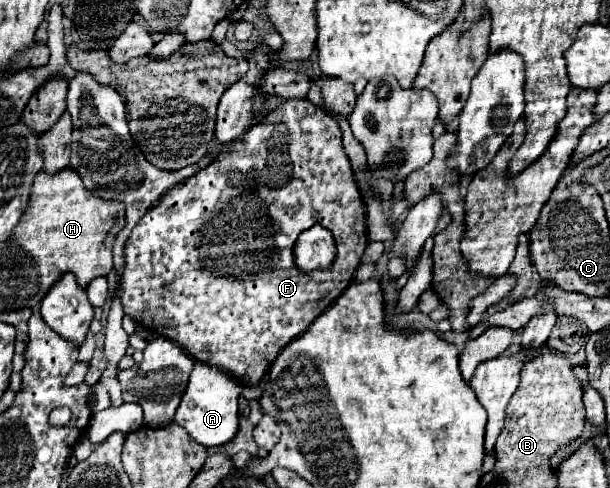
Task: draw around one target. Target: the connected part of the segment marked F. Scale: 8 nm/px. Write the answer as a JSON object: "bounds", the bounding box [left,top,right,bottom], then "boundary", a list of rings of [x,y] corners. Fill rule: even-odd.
{"bounds":[119,100,367,386],"boundary":[[[287,100],[287,102],[281,102],[277,110],[269,112],[259,124],[255,124],[245,134],[245,138],[233,146],[233,152],[227,152],[227,156],[223,156],[223,160],[219,158],[211,166],[199,170],[189,180],[173,186],[165,196],[161,196],[159,204],[153,206],[139,220],[139,224],[133,228],[133,232],[131,232],[131,236],[127,240],[127,248],[125,248],[125,256],[123,256],[125,258],[125,268],[123,268],[123,276],[119,276],[119,288],[123,288],[123,292],[119,292],[119,298],[121,298],[121,304],[123,304],[123,312],[127,316],[131,316],[147,332],[155,332],[159,336],[165,336],[165,338],[177,342],[195,360],[199,360],[203,364],[223,368],[225,372],[231,372],[245,386],[259,386],[261,376],[275,362],[277,354],[291,340],[295,340],[299,334],[303,334],[309,328],[309,324],[321,312],[325,312],[327,306],[331,306],[345,292],[345,288],[353,282],[355,270],[361,264],[361,256],[363,256],[365,248],[367,248],[365,204],[363,204],[363,198],[359,194],[359,186],[355,182],[355,174],[351,170],[349,156],[347,156],[347,152],[343,148],[341,128],[337,126],[337,120],[333,116],[329,116],[323,108],[311,104],[309,100]],[[313,224],[321,224],[323,228],[327,228],[333,234],[337,252],[335,252],[333,264],[327,270],[315,270],[315,272],[305,274],[295,264],[293,246],[295,246],[297,236],[303,230],[309,230]]]}

